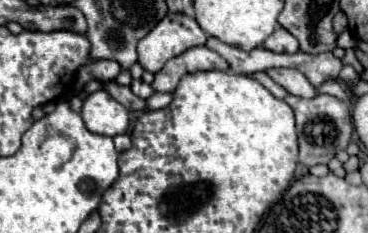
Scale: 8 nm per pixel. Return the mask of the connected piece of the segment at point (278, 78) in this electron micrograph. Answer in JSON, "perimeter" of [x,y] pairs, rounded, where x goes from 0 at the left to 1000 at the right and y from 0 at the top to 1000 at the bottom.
{"perimeter":[[[736,292],[736,300],[726,300],[726,318],[796,412],[818,412],[818,421],[856,421],[861,412],[861,378],[813,300],[796,300],[796,292]]]}

